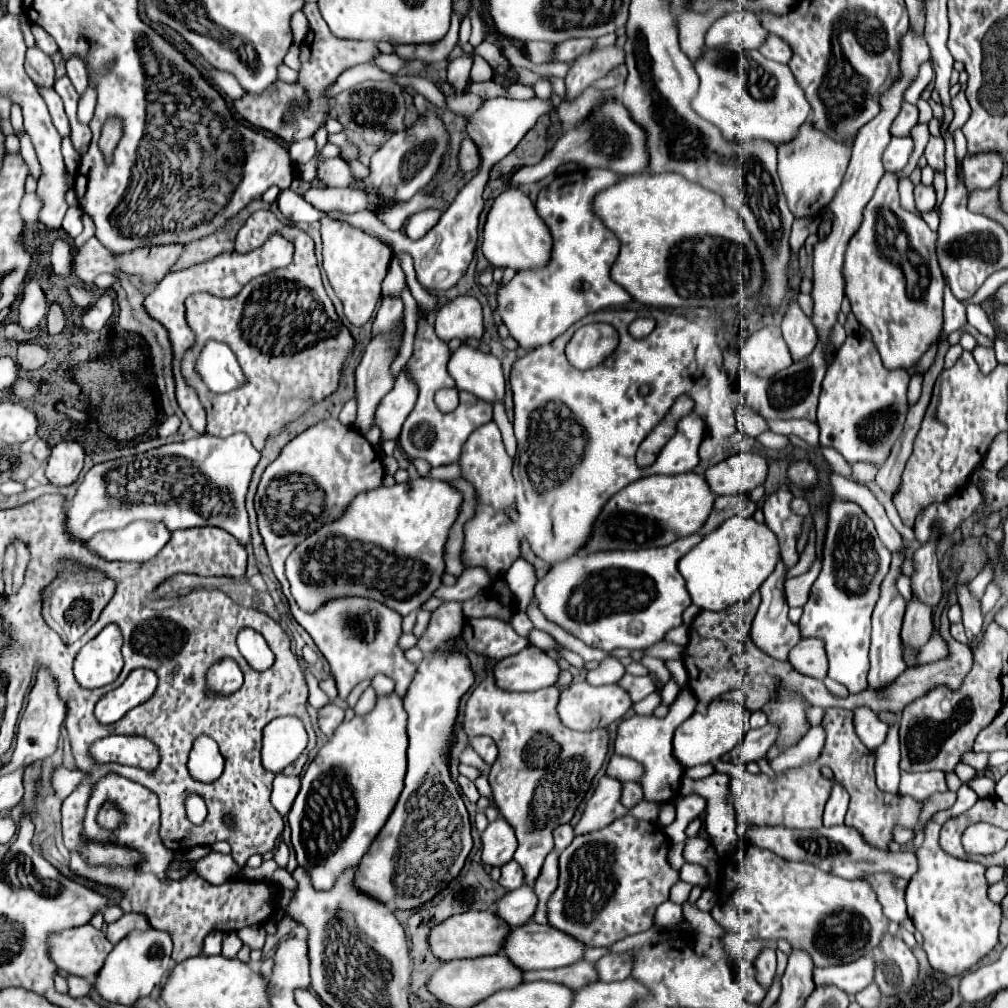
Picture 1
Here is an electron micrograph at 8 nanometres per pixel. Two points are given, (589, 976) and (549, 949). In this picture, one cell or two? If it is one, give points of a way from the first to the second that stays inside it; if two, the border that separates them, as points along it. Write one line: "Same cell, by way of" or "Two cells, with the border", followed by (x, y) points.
Two cells, with the border (522, 972), (528, 970), (558, 969), (561, 967), (569, 966), (573, 963), (578, 963), (582, 960)

